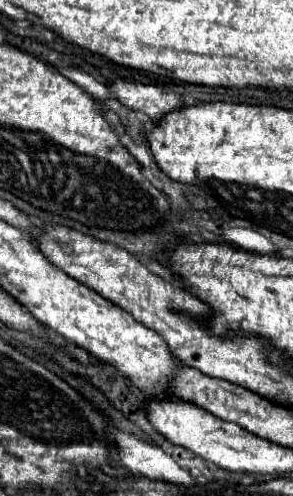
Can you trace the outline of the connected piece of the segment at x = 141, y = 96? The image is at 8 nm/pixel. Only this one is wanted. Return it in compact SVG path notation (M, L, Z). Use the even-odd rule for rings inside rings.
M118 78L110 84L106 84L106 88L118 102L128 106L130 110L138 110L138 112L150 116L152 120L158 120L164 114L168 114L170 110L182 106L178 94L160 90L154 84L128 82L128 80Z

